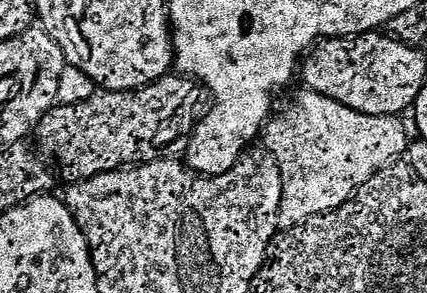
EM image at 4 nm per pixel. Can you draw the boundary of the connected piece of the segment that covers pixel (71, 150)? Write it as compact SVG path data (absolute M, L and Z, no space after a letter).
M171 75L165 78L164 83L147 88L141 95L102 91L95 94L91 101L86 101L75 109L51 109L36 130L37 136L50 137L50 145L58 152L58 161L62 164L63 171L74 183L87 181L101 173L111 173L123 167L181 158L190 148L192 134L196 129L196 118L199 116L198 105L204 104L206 97L208 101L208 93L202 82L187 79L182 75Z

